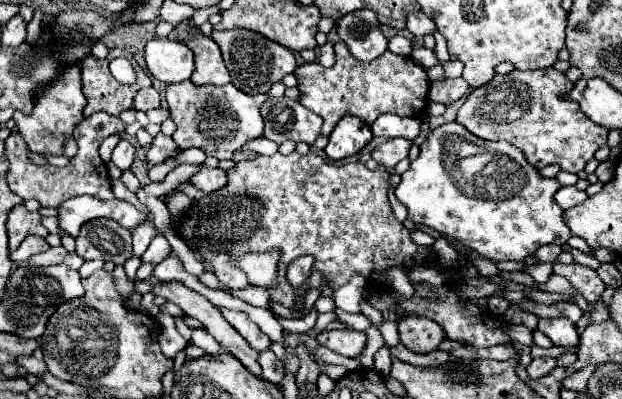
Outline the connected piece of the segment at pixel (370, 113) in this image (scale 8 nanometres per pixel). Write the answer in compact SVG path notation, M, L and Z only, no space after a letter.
M343 41L335 45L335 57L337 61L333 67L323 67L313 61L295 69L301 91L299 101L323 119L323 135L329 137L345 115L355 115L371 125L383 113L395 113L401 117L423 117L427 113L429 77L411 57L399 57L385 51L375 61L365 63L355 59Z

